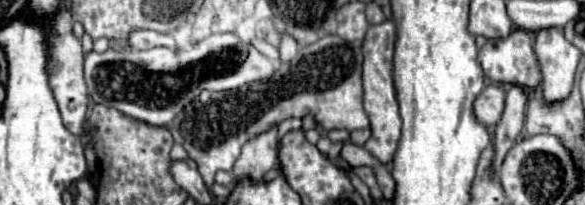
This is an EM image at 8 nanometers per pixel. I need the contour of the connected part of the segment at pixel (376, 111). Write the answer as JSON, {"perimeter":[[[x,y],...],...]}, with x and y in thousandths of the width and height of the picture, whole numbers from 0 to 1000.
{"perimeter":[[[658,98],[651,117],[638,117],[627,146],[621,205],[621,507],[624,546],[634,585],[634,673],[624,693],[624,732],[631,732],[648,790],[662,800],[672,771],[679,722],[679,683],[685,663],[685,576],[672,429],[672,215],[675,215],[675,117]]]}

